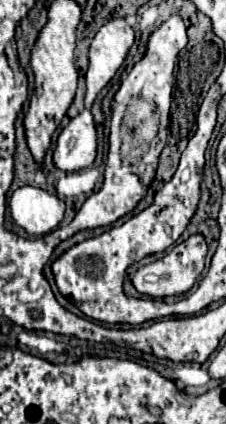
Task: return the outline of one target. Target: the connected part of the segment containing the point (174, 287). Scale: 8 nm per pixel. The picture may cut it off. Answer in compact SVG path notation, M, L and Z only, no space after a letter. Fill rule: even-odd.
M190 235L182 243L174 245L172 251L168 251L162 259L158 259L158 261L146 265L146 267L140 267L136 271L136 275L132 277L132 283L134 283L134 287L136 287L138 293L150 295L150 297L182 295L200 277L200 273L204 269L204 259L206 259L206 241L204 241L204 237L202 235Z

